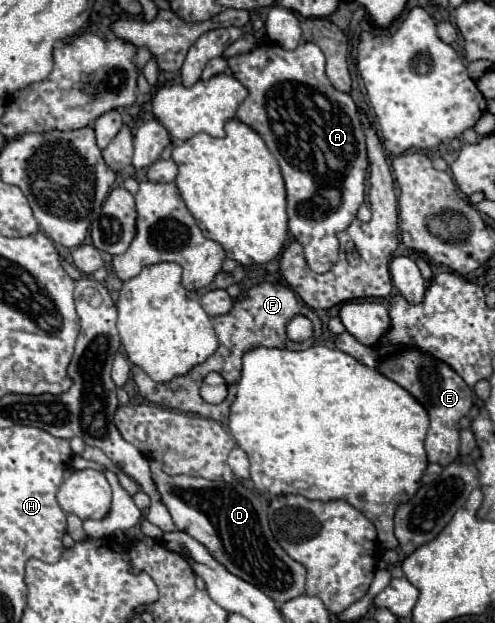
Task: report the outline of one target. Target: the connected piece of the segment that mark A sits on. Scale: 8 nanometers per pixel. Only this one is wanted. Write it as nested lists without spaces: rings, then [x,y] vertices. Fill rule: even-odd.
[[[268,42],[257,45],[242,55],[230,57],[228,65],[232,69],[232,75],[248,89],[248,97],[242,101],[242,105],[236,111],[236,117],[250,125],[266,143],[270,153],[280,163],[286,193],[288,193],[288,231],[298,239],[304,247],[306,261],[312,271],[326,273],[332,269],[332,265],[338,261],[338,239],[336,233],[344,231],[350,221],[356,217],[358,207],[364,203],[364,181],[368,173],[368,157],[366,157],[366,143],[364,143],[364,131],[358,119],[356,103],[350,99],[350,95],[336,91],[330,81],[324,75],[324,53],[314,43],[300,43],[294,51],[282,51],[280,46]],[[318,77],[326,87],[328,95],[342,97],[342,101],[328,99],[322,89],[318,89]]]

